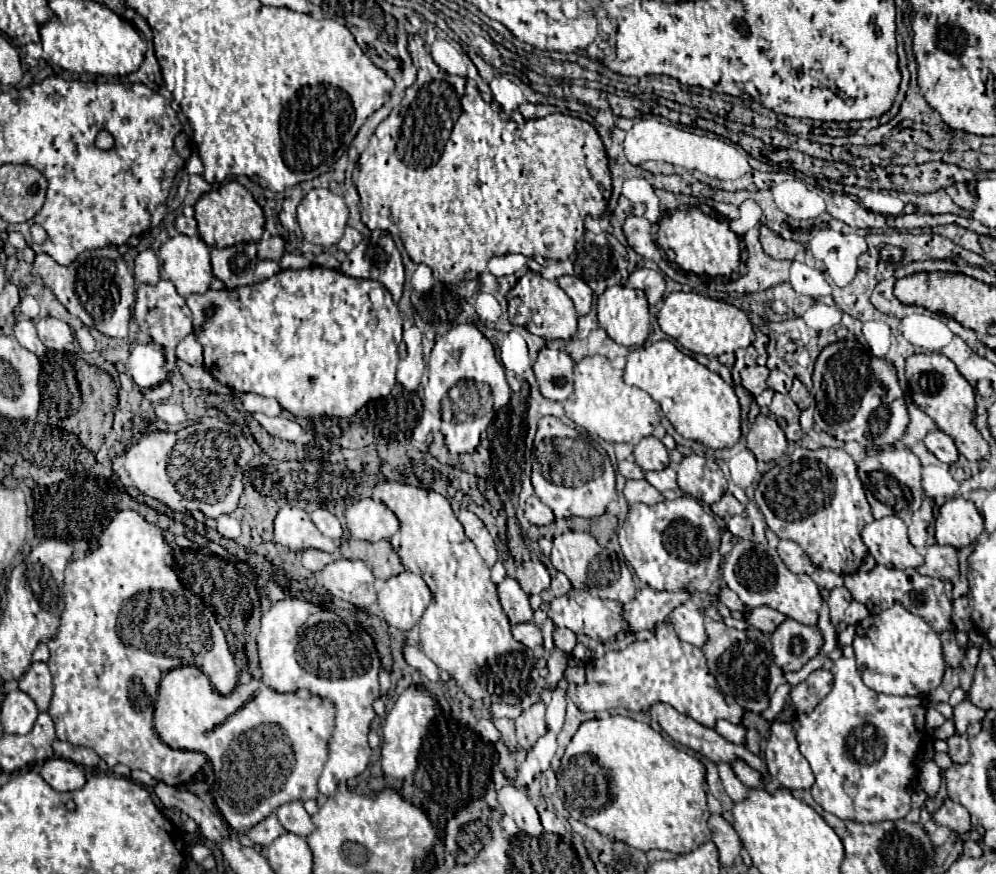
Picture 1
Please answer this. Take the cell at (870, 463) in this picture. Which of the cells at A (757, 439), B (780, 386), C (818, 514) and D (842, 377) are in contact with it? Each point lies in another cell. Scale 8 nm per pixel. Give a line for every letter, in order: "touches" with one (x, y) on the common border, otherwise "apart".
A: apart
B: apart
C: touches (857, 472)
D: touches (880, 449)

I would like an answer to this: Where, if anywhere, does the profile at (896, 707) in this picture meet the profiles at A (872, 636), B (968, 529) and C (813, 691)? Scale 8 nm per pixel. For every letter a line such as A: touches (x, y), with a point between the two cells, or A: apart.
A: touches (881, 692)
B: apart
C: touches (830, 690)

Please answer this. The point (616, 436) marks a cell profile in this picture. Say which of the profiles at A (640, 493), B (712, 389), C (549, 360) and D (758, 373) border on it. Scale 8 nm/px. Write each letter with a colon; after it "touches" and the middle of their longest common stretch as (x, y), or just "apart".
A: apart
B: touches (640, 388)
C: touches (572, 384)
D: apart

